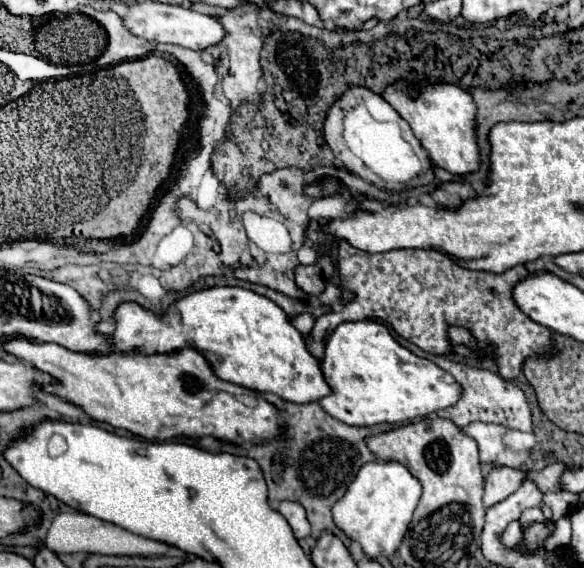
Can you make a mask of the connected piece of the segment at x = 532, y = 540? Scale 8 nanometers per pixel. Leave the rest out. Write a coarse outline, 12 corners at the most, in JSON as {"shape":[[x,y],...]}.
{"shape":[[535,522],[525,532],[525,550],[535,552],[553,524]]}

